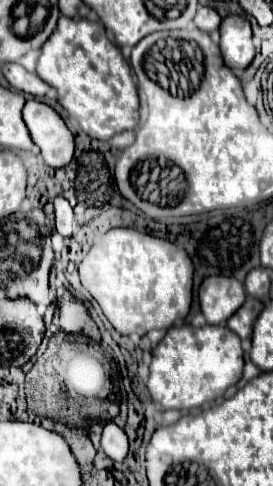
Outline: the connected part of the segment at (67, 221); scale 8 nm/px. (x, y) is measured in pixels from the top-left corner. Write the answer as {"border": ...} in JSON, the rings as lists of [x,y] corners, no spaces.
{"border":[[[63,196],[55,198],[55,224],[57,224],[57,232],[61,236],[69,238],[73,234],[75,216],[73,216],[73,210],[71,210],[69,202]]]}

